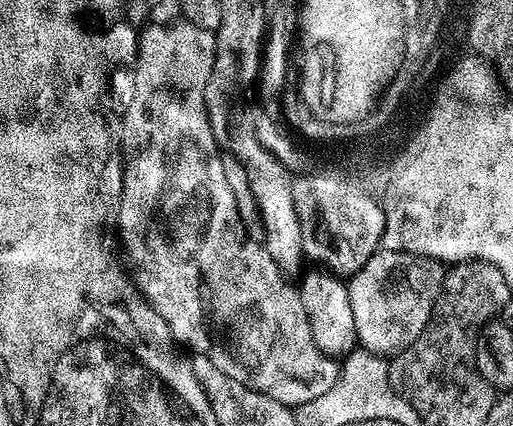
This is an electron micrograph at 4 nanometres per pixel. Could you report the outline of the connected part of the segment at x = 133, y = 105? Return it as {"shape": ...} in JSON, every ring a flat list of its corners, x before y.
{"shape":[[184,19,178,20,171,25,155,25,152,23,146,24,146,29,140,30,136,41,136,60,132,62,131,70,133,69,133,94,129,97,129,106,125,109,125,114,119,117,119,161,121,157,121,202,116,202,115,205,115,221,117,217,117,229,121,232,121,249,125,252,124,264,127,266,128,276,131,278,136,290,149,302,149,305,161,317,163,323,167,325,171,331,174,342,178,346,186,345,189,349,194,349,192,352,198,357,206,357,211,359,211,363,215,363,215,367,219,367,219,371,223,371,223,375,231,375,231,379,235,379,235,383,243,383,247,387,251,387,255,391,259,391,263,395,271,395,271,399,275,399,279,403,296,407,303,403,311,403,311,399,319,399,319,395,323,395,323,391,329,391,331,387,337,384,339,380,339,365,334,358,327,356,323,351,319,351,319,347,315,347,315,339,311,339,311,323,307,319,307,311,301,302,300,292,286,279,285,275,275,267,275,263,271,259,271,255,267,255,264,244,261,241,253,241,245,233,243,223,239,219,239,211,235,207,235,195,231,195,231,187,227,187,227,175,223,175,223,163,221,162,222,154,219,152,217,140,213,138,211,131,211,123,207,115,207,107,205,106,205,87,206,79,210,75,212,69,213,55,215,52,215,37,208,28,198,27]]}

